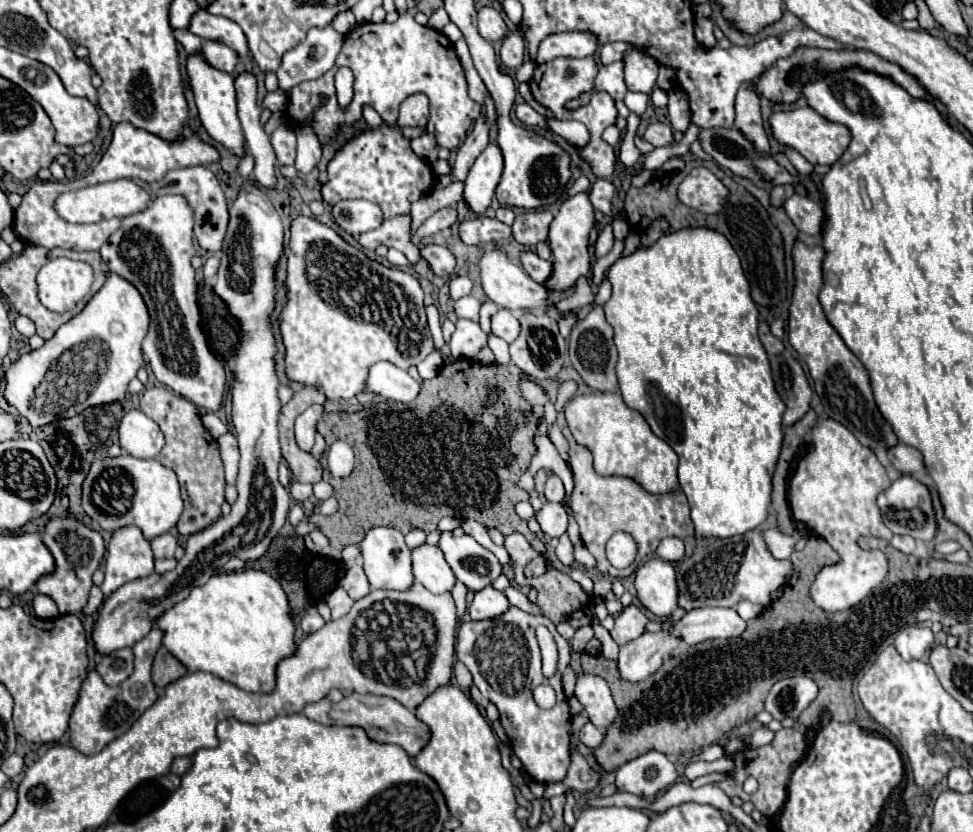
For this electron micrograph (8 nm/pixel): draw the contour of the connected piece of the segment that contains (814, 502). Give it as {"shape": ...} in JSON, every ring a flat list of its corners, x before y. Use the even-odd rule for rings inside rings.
{"shape":[[833,419,817,421,813,427,813,447,799,461,789,481,789,507,795,521,805,523,819,539,827,541,839,553,839,561,825,565,811,583,809,595,819,609,827,613,849,611,887,577,887,557,881,551,863,551,857,541,865,535,893,537,877,507,877,495,889,485,891,479,875,453,861,445,847,427]]}

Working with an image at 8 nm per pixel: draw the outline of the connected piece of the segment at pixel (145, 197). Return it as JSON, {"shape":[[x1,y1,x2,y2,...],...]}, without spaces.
{"shape":[[117,179,117,181,109,181,109,183,97,183,97,185,89,185,77,191,67,191,61,193,55,199,55,211,59,213,61,219,69,221,69,223,97,223,101,219,111,219,111,217,127,217,133,213,139,213,147,207,149,203,149,193,135,185,131,179]]}

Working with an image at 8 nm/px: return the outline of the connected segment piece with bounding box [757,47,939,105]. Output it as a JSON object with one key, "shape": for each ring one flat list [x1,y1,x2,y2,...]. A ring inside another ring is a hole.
{"shape":[[797,47,789,57,777,59,771,67,767,67,759,75,757,89,763,97,767,97,771,101,795,103,803,93,803,71,805,71,805,85,807,85,807,83,821,81,829,73,845,71,845,69,851,69,851,67,859,67,863,71,871,71,871,73,877,73,881,77,887,77,893,83,897,83,899,87,903,87,913,99,925,99,933,105,939,105,939,101,925,91,925,87,919,83,919,79,915,79,915,75,903,71,903,67,899,67,897,63,891,63,891,61,887,61,887,59,883,59,883,57,879,57,871,51,863,51,863,49,841,49,841,51,837,51,837,49,819,49,819,47]]}

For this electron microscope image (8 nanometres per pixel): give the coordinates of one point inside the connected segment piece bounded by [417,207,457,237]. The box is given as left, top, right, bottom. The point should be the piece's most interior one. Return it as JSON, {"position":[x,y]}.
{"position":[443,219]}

